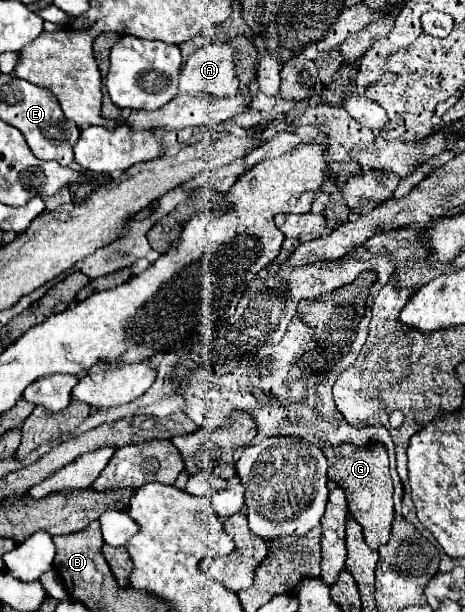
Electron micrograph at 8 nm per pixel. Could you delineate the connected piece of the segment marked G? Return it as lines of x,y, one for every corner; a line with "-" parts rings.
339,445
339,449
325,447
323,453
329,461
329,479
345,491
349,513
363,527
365,543
371,549
379,549
389,541
393,525
393,485
385,447
371,445
369,449
357,449
355,445

